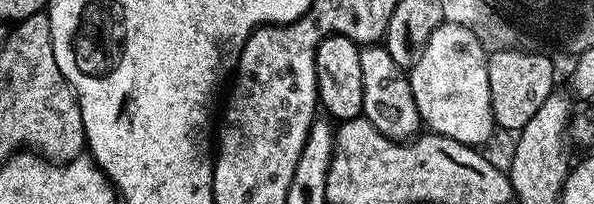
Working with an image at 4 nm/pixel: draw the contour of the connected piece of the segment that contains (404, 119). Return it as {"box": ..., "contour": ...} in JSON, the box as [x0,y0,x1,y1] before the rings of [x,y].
{"box":[360,44,422,140],"contour":[[[382,44],[365,45],[360,51],[360,59],[362,60],[363,117],[368,118],[370,124],[374,124],[374,128],[378,128],[378,132],[382,132],[382,136],[387,138],[411,140],[417,137],[422,123],[420,121],[420,113],[418,112],[418,104],[414,104],[414,92],[408,83],[408,74],[401,70],[398,64],[394,64],[390,52]]]}

